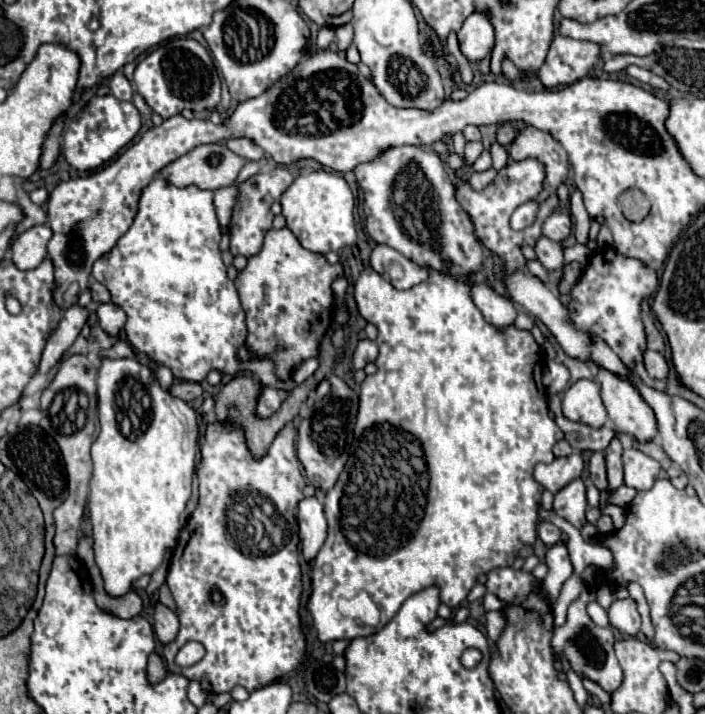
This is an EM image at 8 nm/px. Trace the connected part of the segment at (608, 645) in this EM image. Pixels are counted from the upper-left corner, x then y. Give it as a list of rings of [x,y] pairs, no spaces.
[[[584,588],[582,596],[568,606],[566,622],[562,626],[554,628],[554,638],[552,638],[552,652],[558,660],[566,658],[570,664],[570,670],[576,672],[580,678],[588,678],[596,682],[602,690],[614,692],[622,684],[622,668],[616,660],[614,654],[614,632],[612,628],[600,628],[592,622],[592,618],[586,614],[586,604],[590,600],[596,600],[596,592],[592,588]]]

